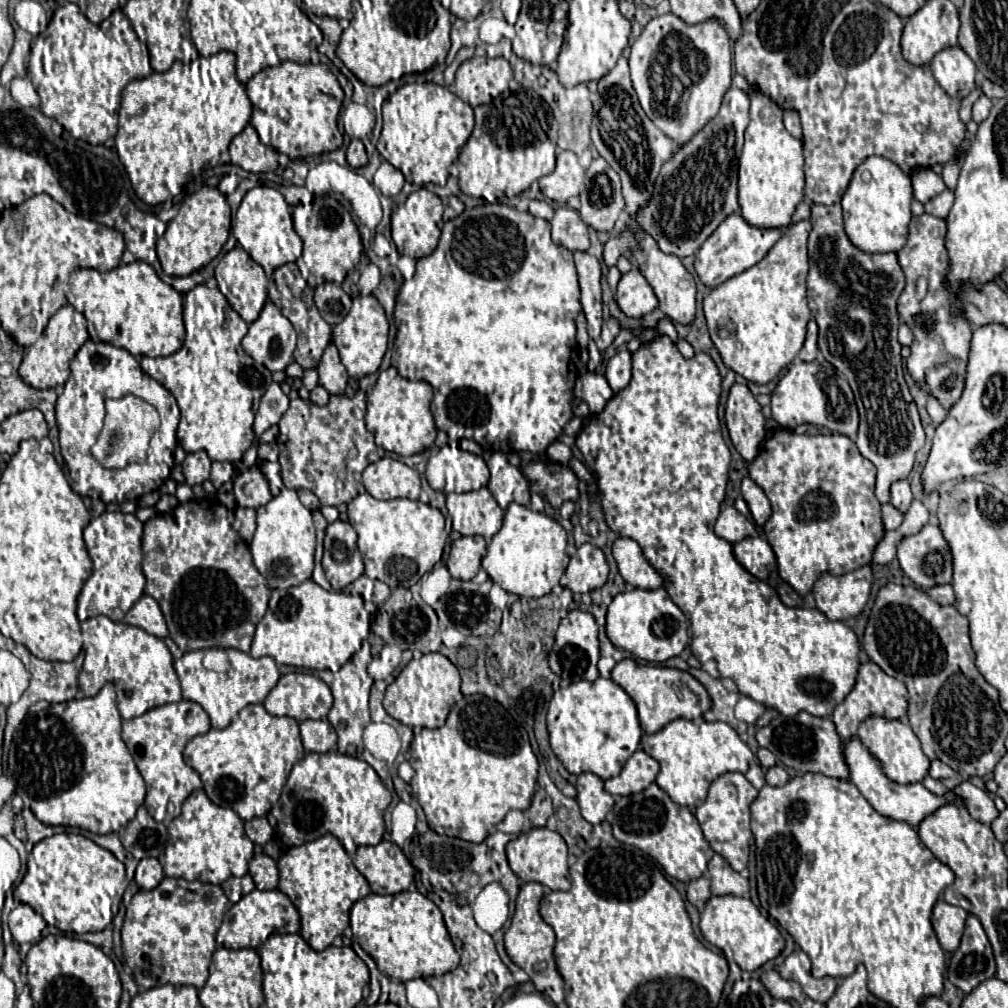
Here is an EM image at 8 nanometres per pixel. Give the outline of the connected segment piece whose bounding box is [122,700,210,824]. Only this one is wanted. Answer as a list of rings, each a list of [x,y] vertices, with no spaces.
[[[188,700],[152,708],[146,714],[126,720],[122,724],[122,740],[126,742],[144,782],[148,786],[144,806],[156,822],[168,824],[170,820],[174,820],[180,814],[182,802],[190,796],[190,792],[202,788],[202,780],[200,780],[198,772],[194,768],[186,766],[182,752],[184,752],[184,746],[194,736],[206,734],[208,730],[210,730],[208,714],[202,710],[202,706],[198,706],[196,702],[188,702]]]

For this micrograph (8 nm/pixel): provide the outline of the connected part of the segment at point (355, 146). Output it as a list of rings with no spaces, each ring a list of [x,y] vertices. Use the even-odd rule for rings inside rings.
[[[352,138],[348,150],[346,150],[346,160],[352,168],[362,168],[368,164],[368,158],[366,158],[366,150],[364,150],[364,144],[362,140],[356,140]]]

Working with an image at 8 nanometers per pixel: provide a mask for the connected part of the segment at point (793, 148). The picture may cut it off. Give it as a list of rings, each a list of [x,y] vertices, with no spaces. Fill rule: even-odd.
[[[752,92],[750,100],[750,124],[746,128],[746,142],[738,172],[738,204],[742,218],[748,224],[762,230],[784,230],[792,224],[796,206],[804,200],[802,142],[784,128],[782,108],[768,100],[768,96]]]

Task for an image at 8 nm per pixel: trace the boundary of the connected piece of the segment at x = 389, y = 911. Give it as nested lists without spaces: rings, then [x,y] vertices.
[[[418,890],[400,892],[394,896],[368,894],[352,906],[350,928],[364,952],[376,960],[380,972],[400,982],[442,976],[460,962],[442,920],[442,912]]]

